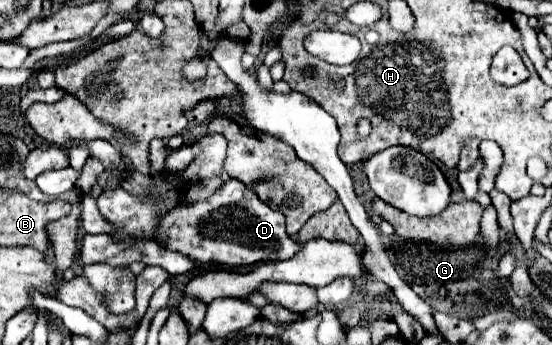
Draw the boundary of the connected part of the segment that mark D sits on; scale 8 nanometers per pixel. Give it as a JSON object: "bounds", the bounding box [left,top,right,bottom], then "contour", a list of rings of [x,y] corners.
{"bounds":[156,180,300,266],"contour":[[[238,180],[224,182],[220,192],[216,192],[212,198],[204,202],[194,202],[188,206],[182,204],[170,210],[162,218],[156,230],[156,238],[162,238],[166,248],[188,254],[196,264],[216,262],[216,264],[228,264],[228,266],[250,266],[256,262],[280,262],[280,260],[294,258],[300,250],[300,244],[294,242],[286,233],[284,215],[280,211],[272,210],[250,188],[246,188]]]}

